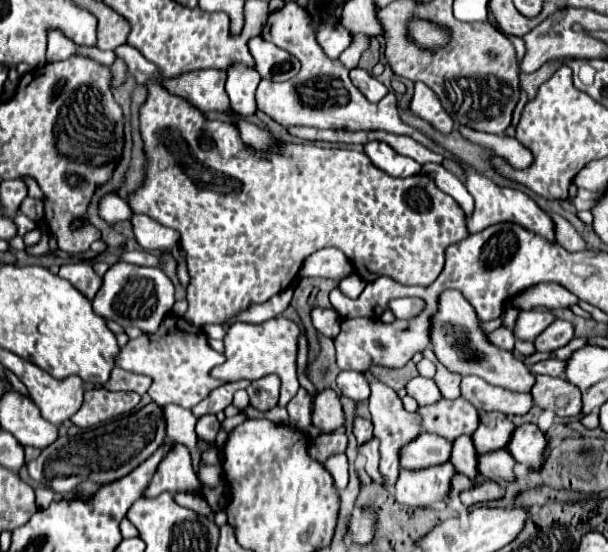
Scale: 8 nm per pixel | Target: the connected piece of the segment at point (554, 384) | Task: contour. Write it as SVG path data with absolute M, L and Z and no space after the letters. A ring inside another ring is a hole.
M536 376L536 386L532 388L532 396L536 406L540 406L542 410L554 410L558 416L582 414L580 392L564 378Z

